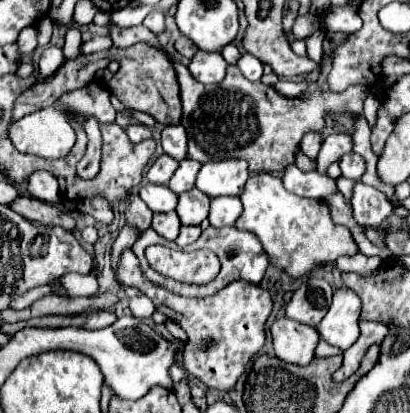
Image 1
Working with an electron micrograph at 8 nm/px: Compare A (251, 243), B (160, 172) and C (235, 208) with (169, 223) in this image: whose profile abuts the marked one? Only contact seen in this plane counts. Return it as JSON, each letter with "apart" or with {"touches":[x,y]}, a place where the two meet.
{"A":{"touches":[160,234]},"B":"apart","C":"apart"}

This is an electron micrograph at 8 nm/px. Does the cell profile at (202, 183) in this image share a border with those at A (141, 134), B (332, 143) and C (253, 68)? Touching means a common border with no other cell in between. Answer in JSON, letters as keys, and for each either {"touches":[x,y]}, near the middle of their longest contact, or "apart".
{"A":"apart","B":"apart","C":"apart"}

